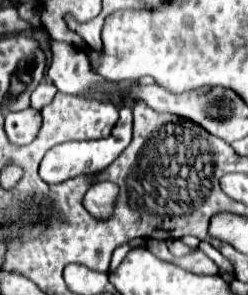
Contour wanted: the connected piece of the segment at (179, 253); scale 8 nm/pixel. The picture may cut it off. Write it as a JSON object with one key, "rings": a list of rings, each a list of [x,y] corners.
{"rings":[[[176,239],[176,241],[166,241],[168,243],[168,249],[170,249],[170,253],[174,255],[174,257],[184,257],[184,255],[188,255],[188,253],[192,253],[194,249],[192,247],[188,247],[188,245],[184,245],[180,239]]]}

